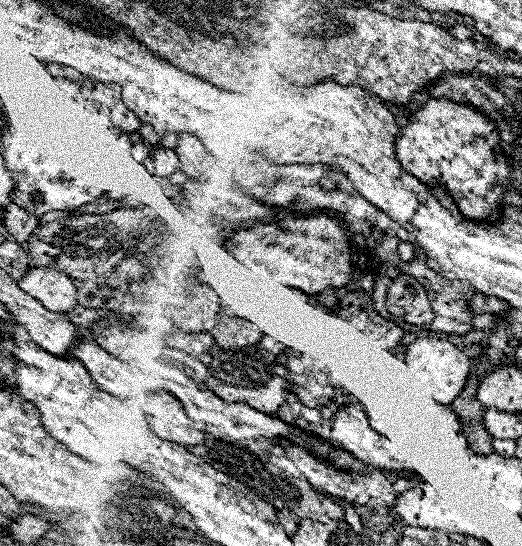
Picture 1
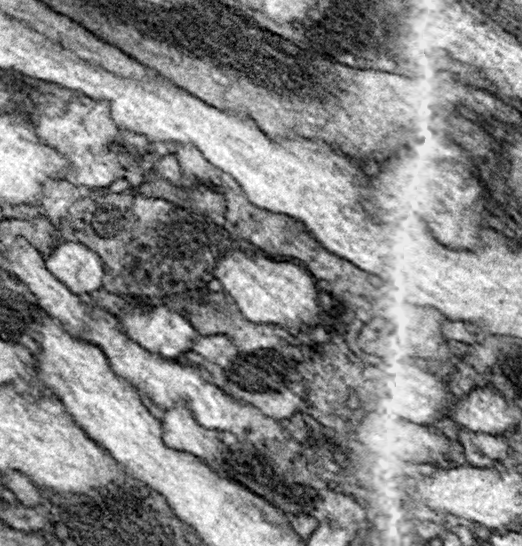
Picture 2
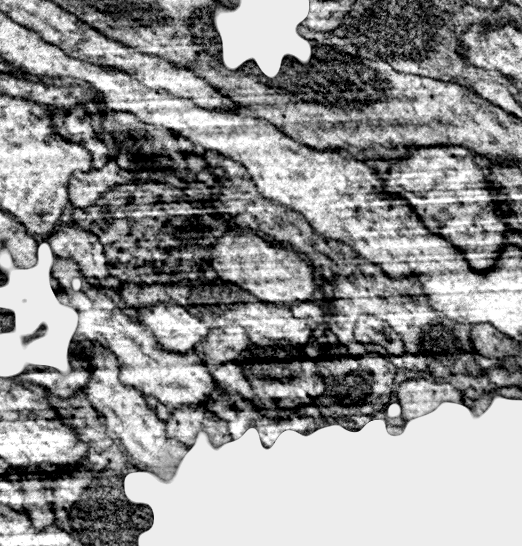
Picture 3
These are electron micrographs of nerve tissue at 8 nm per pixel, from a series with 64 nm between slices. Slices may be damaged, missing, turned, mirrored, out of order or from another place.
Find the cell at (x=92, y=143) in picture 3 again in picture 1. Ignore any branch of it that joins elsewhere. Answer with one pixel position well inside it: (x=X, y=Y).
(x=38, y=162)

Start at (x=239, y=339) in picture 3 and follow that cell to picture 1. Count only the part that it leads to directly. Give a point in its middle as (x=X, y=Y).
(x=200, y=345)

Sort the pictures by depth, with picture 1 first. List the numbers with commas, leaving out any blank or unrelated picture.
1, 2, 3

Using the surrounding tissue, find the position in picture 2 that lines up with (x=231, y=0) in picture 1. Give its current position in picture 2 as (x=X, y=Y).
(x=214, y=19)

